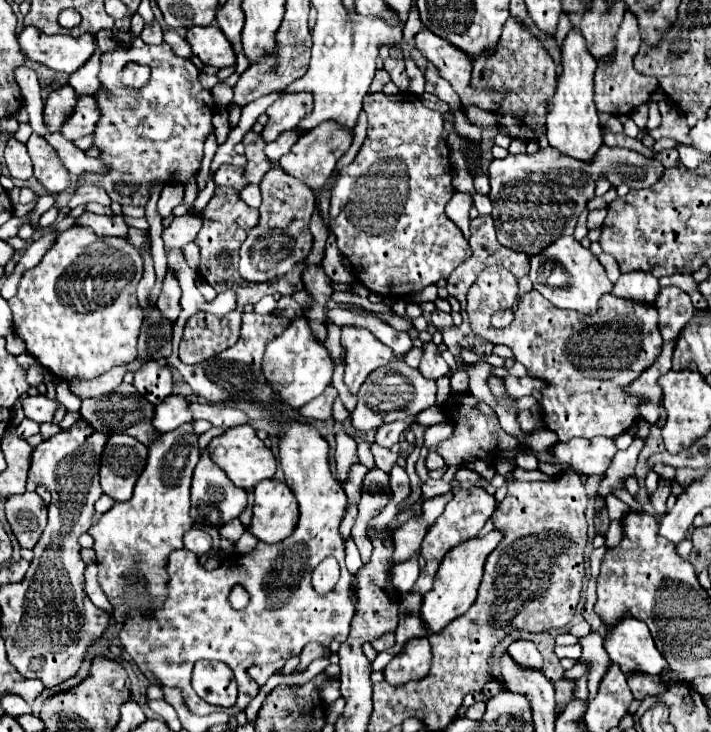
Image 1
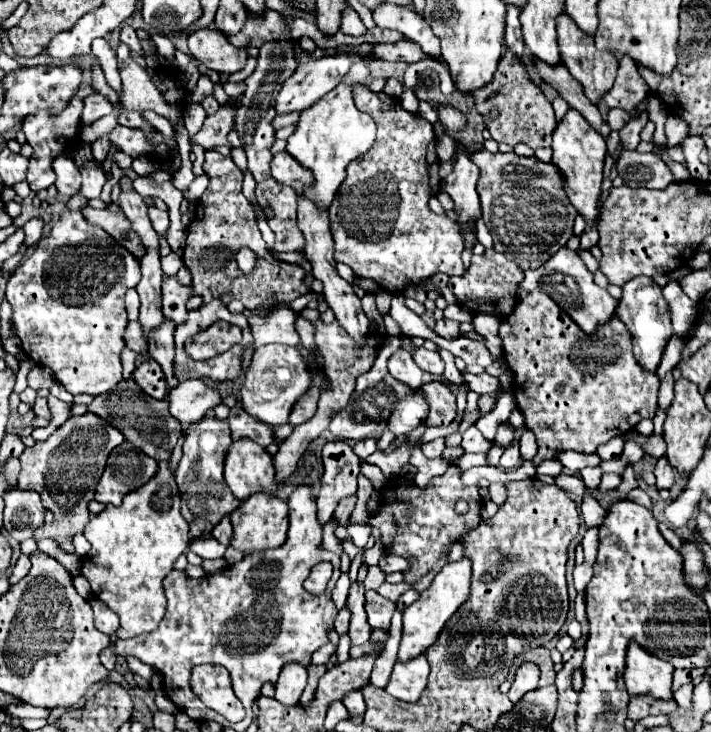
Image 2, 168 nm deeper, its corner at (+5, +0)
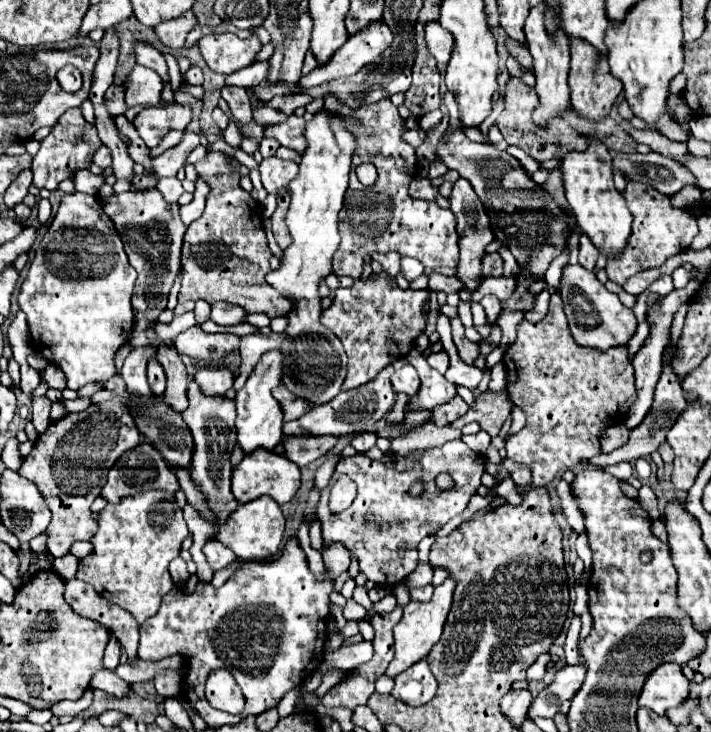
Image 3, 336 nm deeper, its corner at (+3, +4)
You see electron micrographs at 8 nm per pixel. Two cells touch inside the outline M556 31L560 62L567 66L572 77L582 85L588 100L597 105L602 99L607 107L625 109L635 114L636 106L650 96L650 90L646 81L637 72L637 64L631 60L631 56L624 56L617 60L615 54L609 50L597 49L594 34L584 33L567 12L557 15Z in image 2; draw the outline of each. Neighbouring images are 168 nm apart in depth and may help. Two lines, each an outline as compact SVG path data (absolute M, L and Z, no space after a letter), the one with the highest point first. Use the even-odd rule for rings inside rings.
M561 12L556 17L556 31L558 36L558 49L560 51L560 62L567 66L569 73L583 87L588 100L594 104L600 101L600 97L605 92L612 89L618 73L618 60L615 54L609 50L600 50L595 46L594 34L584 33L575 21L567 15L567 12Z
M624 56L618 60L619 68L612 89L600 97L607 107L625 109L635 114L636 106L643 99L650 96L649 87L643 77L637 72L637 64L631 56Z

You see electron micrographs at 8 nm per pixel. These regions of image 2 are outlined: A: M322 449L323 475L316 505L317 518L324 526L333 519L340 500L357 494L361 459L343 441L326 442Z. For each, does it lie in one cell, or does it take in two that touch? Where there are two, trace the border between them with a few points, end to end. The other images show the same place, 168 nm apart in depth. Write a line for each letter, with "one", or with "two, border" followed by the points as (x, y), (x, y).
A: one

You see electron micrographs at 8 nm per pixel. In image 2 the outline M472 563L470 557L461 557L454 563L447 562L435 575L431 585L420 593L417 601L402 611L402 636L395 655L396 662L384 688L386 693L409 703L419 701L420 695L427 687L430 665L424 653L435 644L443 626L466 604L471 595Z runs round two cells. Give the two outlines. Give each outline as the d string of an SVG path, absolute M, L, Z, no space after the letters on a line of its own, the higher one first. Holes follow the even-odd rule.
M461 557L454 563L447 562L443 569L435 575L431 585L420 593L417 601L402 611L402 636L395 655L396 662L404 662L426 653L427 648L435 644L443 626L466 604L471 595L472 563L470 557Z
M424 653L404 662L395 662L386 693L409 703L419 701L420 695L427 687L430 665Z

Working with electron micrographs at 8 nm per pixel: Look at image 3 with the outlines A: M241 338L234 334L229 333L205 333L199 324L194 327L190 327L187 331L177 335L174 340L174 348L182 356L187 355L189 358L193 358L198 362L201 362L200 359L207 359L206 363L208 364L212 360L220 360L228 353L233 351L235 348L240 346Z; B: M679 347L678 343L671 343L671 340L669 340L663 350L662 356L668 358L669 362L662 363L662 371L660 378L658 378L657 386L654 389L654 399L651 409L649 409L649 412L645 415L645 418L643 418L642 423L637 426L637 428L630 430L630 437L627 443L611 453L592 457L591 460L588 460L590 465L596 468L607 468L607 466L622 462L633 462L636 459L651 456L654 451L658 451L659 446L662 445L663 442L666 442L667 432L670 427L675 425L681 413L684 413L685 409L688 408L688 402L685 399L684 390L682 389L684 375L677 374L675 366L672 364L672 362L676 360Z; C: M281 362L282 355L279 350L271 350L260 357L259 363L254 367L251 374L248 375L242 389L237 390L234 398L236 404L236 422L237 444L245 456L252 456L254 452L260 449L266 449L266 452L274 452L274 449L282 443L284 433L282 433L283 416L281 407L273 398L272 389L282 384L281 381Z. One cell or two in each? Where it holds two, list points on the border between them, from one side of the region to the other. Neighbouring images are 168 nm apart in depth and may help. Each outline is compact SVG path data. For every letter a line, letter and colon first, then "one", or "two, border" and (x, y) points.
A: one
B: one
C: one

